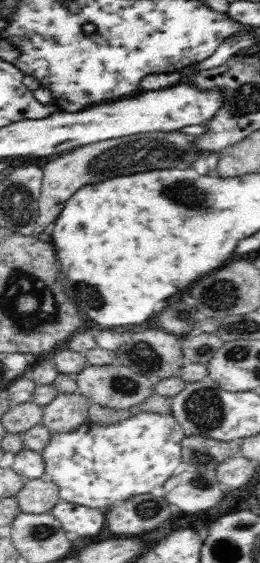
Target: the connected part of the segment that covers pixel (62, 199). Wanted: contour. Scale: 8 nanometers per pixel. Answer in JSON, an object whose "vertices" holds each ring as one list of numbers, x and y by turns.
{"vertices":[[150,132,136,134,118,139,99,141,72,149,60,155,58,159,48,162,43,167,43,182,39,201,39,221,52,226,60,215,64,203,88,183,98,183,112,177,142,173,148,169,184,169,192,167,193,163,202,159,203,149,197,147,196,136,176,132]]}

